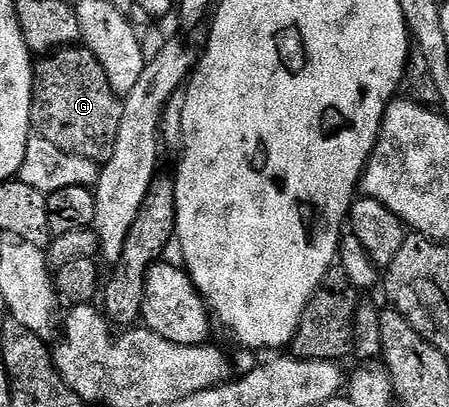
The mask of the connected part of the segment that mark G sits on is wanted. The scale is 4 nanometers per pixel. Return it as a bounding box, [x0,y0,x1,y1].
[32,45,123,163]

